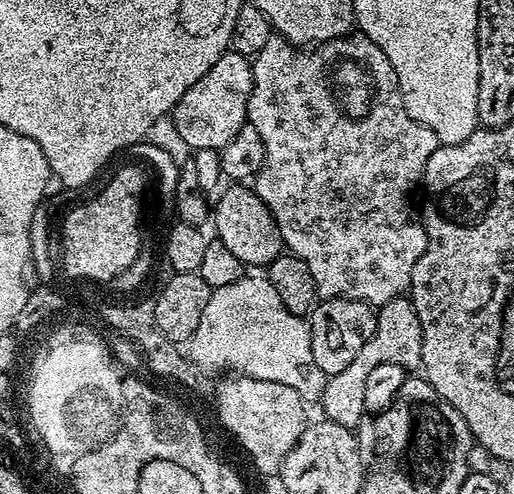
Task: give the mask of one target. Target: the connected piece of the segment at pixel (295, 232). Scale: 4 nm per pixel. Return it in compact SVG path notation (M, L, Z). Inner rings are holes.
M274 34L252 60L252 97L248 103L248 123L254 126L254 130L258 130L262 146L266 146L264 165L254 177L254 191L272 211L285 249L306 262L314 277L317 297L326 300L361 300L363 304L379 306L390 302L395 296L405 295L412 287L412 271L418 258L422 258L428 241L423 223L418 219L417 209L416 212L412 209L412 191L415 188L417 191L418 185L423 181L426 162L430 162L430 154L434 154L441 142L434 130L414 122L414 118L406 114L406 106L398 90L398 74L394 74L394 66L390 66L386 54L382 54L382 50L378 50L378 46L374 46L374 42L370 42L370 38L363 34L340 36L336 40L328 40L315 46L297 46Z

